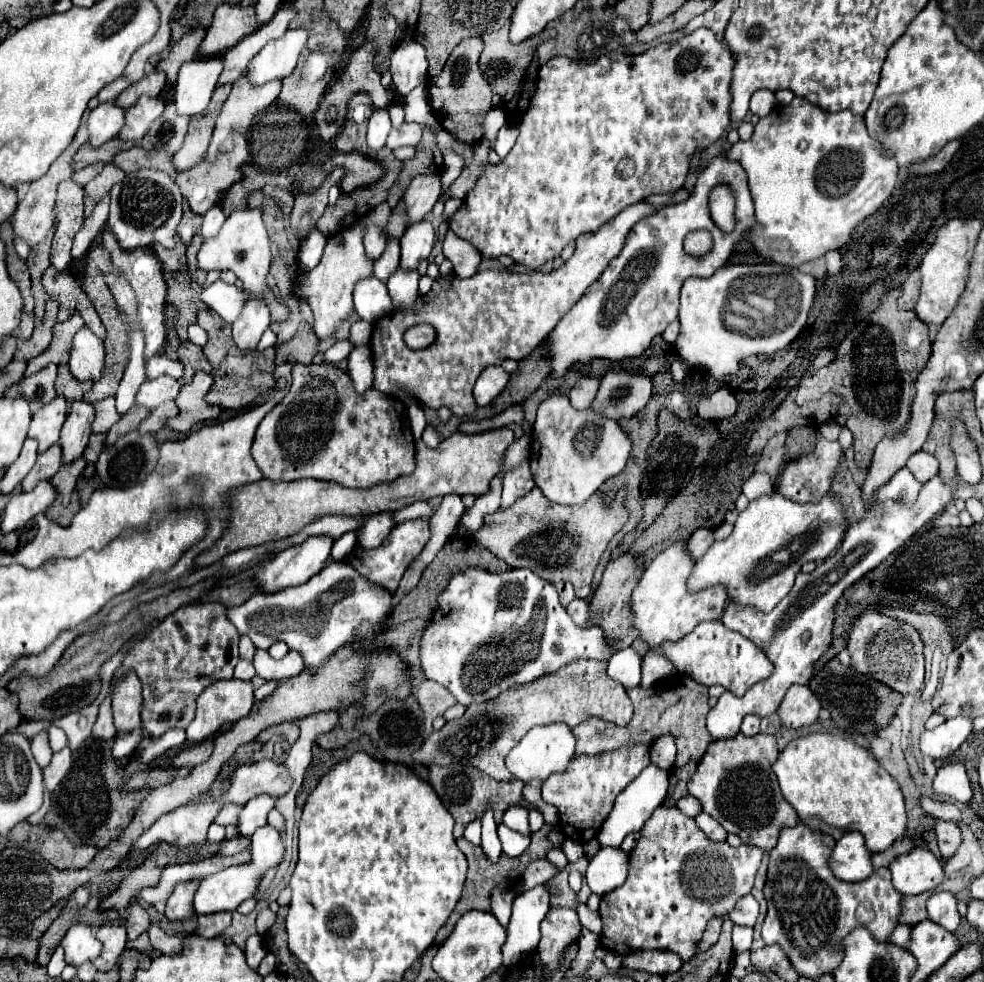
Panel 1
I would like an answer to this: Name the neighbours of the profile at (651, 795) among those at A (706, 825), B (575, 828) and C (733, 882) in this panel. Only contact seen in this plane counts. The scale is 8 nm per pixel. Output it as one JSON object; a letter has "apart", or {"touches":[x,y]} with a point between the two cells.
{"A":"apart","B":{"touches":[616,798]},"C":{"touches":[650,816]}}

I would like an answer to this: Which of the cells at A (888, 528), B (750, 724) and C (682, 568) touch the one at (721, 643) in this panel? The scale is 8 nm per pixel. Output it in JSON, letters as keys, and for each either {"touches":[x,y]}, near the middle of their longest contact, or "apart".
{"A":{"touches":[758,647]},"B":"apart","C":{"touches":[686,634]}}

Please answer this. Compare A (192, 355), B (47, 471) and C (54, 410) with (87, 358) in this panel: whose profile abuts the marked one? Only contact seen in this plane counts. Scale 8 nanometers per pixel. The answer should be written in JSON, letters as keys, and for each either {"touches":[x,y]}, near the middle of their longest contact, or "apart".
{"A":"apart","B":"apart","C":"apart"}

